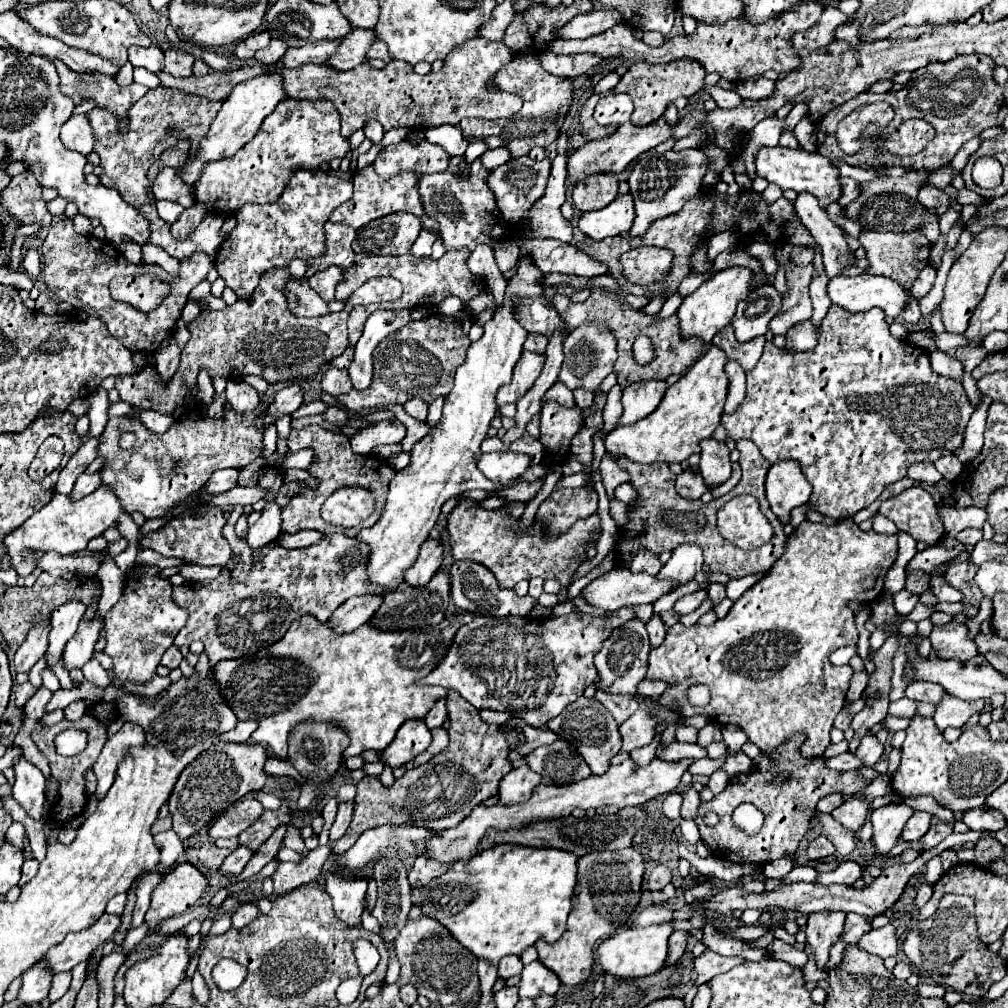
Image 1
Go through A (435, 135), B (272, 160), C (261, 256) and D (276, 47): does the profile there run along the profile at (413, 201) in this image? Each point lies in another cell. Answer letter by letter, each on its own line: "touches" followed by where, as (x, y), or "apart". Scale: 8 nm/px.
A: apart
B: apart
C: touches (344, 202)
D: apart

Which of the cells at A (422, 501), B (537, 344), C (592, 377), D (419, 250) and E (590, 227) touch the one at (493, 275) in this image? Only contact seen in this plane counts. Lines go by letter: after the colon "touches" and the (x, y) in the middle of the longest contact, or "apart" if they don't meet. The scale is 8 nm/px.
A: touches (503, 296)
B: apart
C: apart
D: apart
E: apart

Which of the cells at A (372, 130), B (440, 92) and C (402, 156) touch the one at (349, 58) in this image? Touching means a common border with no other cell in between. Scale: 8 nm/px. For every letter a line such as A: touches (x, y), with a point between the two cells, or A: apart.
A: apart
B: touches (343, 71)
C: apart

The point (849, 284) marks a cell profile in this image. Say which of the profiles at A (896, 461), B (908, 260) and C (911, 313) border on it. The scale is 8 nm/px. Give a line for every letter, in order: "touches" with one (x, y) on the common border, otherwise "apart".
A: touches (859, 311)
B: touches (890, 279)
C: touches (905, 305)

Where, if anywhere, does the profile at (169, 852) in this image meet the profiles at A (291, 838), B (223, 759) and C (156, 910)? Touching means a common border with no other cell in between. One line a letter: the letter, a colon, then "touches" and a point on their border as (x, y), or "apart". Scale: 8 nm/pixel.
A: apart
B: touches (178, 835)
C: touches (172, 868)

